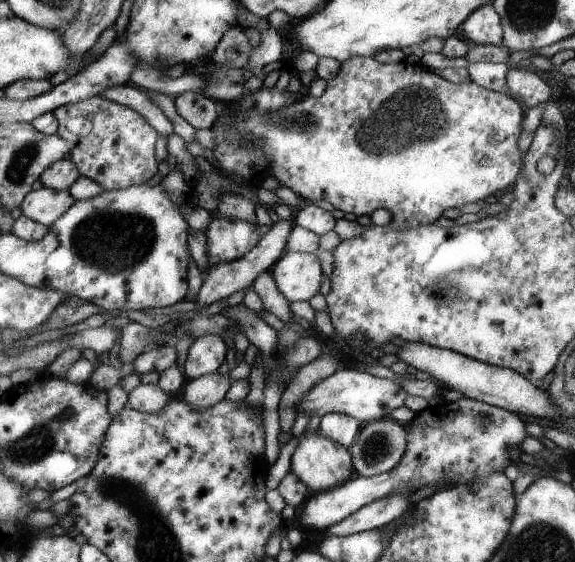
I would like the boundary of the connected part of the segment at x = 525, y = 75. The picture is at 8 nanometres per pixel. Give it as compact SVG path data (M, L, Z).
M509 68L506 75L508 93L527 108L553 99L551 87L535 73L523 68Z

